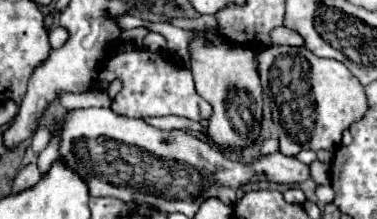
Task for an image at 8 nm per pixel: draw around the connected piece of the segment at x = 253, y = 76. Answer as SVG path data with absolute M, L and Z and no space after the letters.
M202 34L192 44L192 76L196 92L212 106L206 134L218 150L246 148L260 136L262 126L262 84L256 70L254 52L244 46L206 46Z

